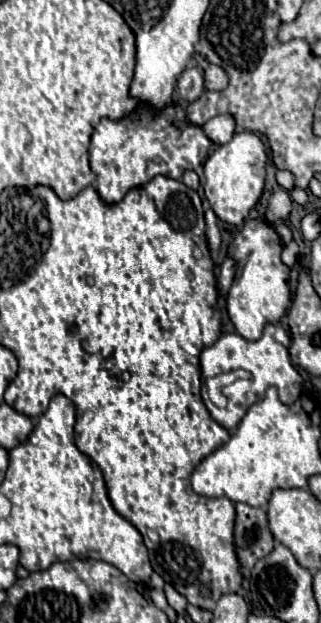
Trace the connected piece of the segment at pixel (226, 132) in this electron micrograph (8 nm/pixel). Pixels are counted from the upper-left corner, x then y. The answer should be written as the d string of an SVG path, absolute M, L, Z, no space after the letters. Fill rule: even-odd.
M219 114L211 118L205 126L205 134L213 140L213 144L227 144L235 134L235 118L231 114Z

